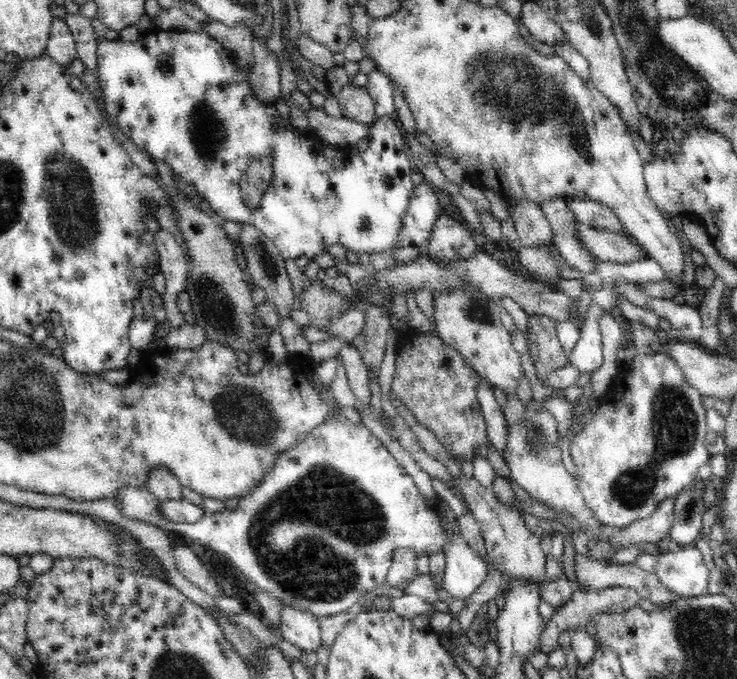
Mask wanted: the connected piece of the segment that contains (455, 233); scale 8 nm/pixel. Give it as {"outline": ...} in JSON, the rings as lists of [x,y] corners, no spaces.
{"outline":[[[444,213],[435,223],[426,246],[430,258],[451,260],[451,263],[460,259],[470,259],[480,250],[464,223]]]}

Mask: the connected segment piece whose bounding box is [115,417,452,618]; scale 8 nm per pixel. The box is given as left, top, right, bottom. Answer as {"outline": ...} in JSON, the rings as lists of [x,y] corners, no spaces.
{"outline":[[[347,417],[342,423],[326,423],[324,426],[312,430],[312,434],[308,434],[304,442],[300,442],[296,446],[281,452],[280,456],[276,458],[274,468],[270,470],[270,474],[264,478],[264,481],[252,495],[240,499],[236,508],[213,513],[204,512],[202,518],[194,524],[170,520],[168,516],[165,516],[164,512],[161,512],[162,500],[158,500],[145,485],[128,485],[120,488],[115,493],[115,498],[119,502],[118,508],[122,514],[136,520],[151,522],[154,526],[162,528],[166,533],[170,531],[172,538],[181,537],[181,540],[186,539],[193,546],[211,548],[223,554],[226,558],[230,558],[230,562],[236,566],[240,573],[244,574],[248,582],[252,582],[257,588],[261,588],[270,596],[283,602],[283,604],[305,610],[317,618],[332,616],[344,612],[347,608],[357,606],[358,604],[361,605],[364,592],[373,593],[378,587],[385,587],[387,572],[395,549],[410,548],[416,552],[417,557],[421,554],[430,557],[437,552],[443,552],[442,547],[446,551],[446,548],[452,543],[452,532],[449,532],[449,534],[444,533],[444,529],[440,525],[440,515],[438,515],[437,509],[428,505],[428,501],[420,494],[416,482],[414,482],[406,469],[398,463],[398,460],[392,456],[388,448],[372,434],[364,423],[352,422]]]}

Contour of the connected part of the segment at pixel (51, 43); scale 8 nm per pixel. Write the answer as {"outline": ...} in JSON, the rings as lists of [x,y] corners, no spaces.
{"outline":[[[53,17],[45,51],[63,67],[70,66],[78,58],[76,42],[64,18]]]}

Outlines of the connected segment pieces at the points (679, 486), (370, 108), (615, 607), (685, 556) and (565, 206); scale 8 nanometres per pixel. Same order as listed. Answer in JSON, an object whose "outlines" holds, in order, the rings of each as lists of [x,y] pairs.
{"outlines":[[[[638,352],[629,363],[618,370],[615,384],[611,392],[603,398],[599,414],[592,424],[578,436],[578,440],[574,442],[573,446],[570,447],[570,456],[572,456],[576,468],[576,485],[581,490],[585,503],[589,505],[589,509],[593,512],[593,515],[597,516],[597,519],[602,524],[610,527],[625,527],[632,524],[635,520],[648,518],[661,502],[678,495],[678,492],[681,492],[684,488],[689,487],[695,482],[698,468],[708,463],[711,457],[708,449],[706,449],[705,440],[705,436],[709,430],[707,427],[707,410],[702,406],[701,398],[701,392],[685,379],[685,373],[681,371],[680,365],[673,358],[670,358],[666,352],[658,352],[654,355]]],[[[349,82],[342,87],[337,98],[344,117],[370,126],[376,122],[375,104],[366,88],[358,88]]],[[[574,587],[571,597],[562,605],[556,608],[549,622],[546,623],[545,630],[541,634],[541,652],[549,655],[556,648],[560,648],[558,636],[564,630],[571,631],[572,629],[584,626],[594,612],[624,612],[624,610],[632,608],[638,604],[639,594],[628,587],[605,588],[602,590],[596,589],[578,589]]],[[[671,546],[658,555],[653,573],[675,595],[697,597],[707,595],[708,568],[702,552],[696,547]]],[[[562,196],[550,198],[542,204],[542,211],[551,224],[552,242],[560,257],[568,266],[589,275],[600,261],[583,246],[577,230],[579,223],[571,212],[569,202]]]]}

